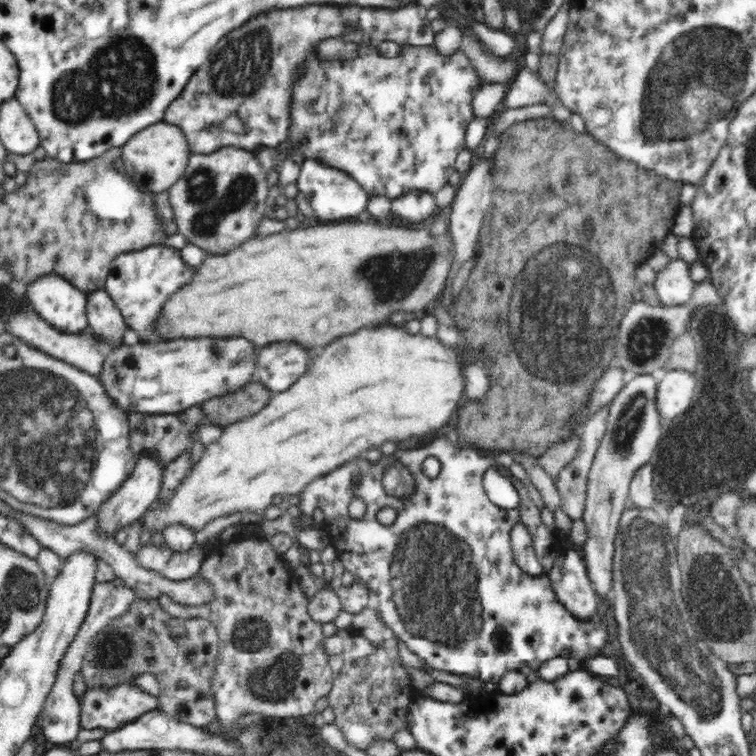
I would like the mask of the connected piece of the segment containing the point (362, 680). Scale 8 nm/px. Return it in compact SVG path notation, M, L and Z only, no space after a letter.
M352 626L326 637L327 658L334 673L328 704L335 714L334 724L341 728L352 748L364 750L377 740L392 740L406 726L410 704L421 697L418 688L410 683L410 668L402 666L398 638L391 633L384 637L386 640L374 644Z

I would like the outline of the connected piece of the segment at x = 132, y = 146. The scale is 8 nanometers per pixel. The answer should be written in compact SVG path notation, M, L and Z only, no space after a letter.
M160 122L160 124L154 124L150 128L136 132L121 147L121 152L127 176L141 191L153 194L168 191L177 180L182 178L191 155L186 135L180 127L166 124L166 122Z

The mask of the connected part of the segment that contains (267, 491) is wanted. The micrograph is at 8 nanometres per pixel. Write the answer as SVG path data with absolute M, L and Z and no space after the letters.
M386 324L385 326L376 327L374 329L362 329L352 335L346 335L345 337L340 337L332 340L324 347L317 349L315 354L310 358L310 364L307 365L306 372L304 372L302 376L298 378L298 380L294 381L294 384L290 385L290 388L287 388L284 390L284 392L272 392L270 394L270 400L267 401L267 404L264 405L264 408L260 409L258 413L255 413L255 416L247 417L245 420L224 427L223 434L219 437L219 440L215 441L213 444L208 444L205 446L202 457L199 458L198 462L195 462L195 464L191 466L192 470L188 472L186 477L182 478L181 484L175 489L175 492L171 494L172 500L170 500L170 502L168 502L164 508L160 508L160 510L152 510L152 512L148 510L148 514L144 514L144 530L150 530L150 532L158 532L158 530L162 530L162 528L166 527L184 526L190 527L190 530L193 531L200 530L200 528L202 528L204 524L208 524L212 518L218 518L218 516L226 516L226 514L232 514L232 512L246 512L246 510L250 510L250 512L260 512L260 514L264 514L264 508L268 508L268 506L272 504L272 498L274 498L274 496L292 496L292 494L301 495L304 488L306 488L308 484L313 483L314 480L325 476L330 472L333 472L336 468L340 468L342 464L346 464L346 462L350 462L354 458L364 455L369 449L373 447L380 449L385 442L400 442L400 440L406 440L406 438L412 438L412 436L426 436L426 434L430 434L430 432L434 432L434 430L442 428L444 424L448 424L448 422L450 422L450 414L454 414L454 408L458 406L458 400L464 396L464 376L462 376L462 356L464 356L464 353L462 353L460 349L454 349L454 347L448 348L448 346L444 346L442 341L440 341L436 335L425 337L420 332L410 335L410 333L408 333L406 330L400 330L400 328L402 328L402 325L398 325L398 328L394 328L394 326Z

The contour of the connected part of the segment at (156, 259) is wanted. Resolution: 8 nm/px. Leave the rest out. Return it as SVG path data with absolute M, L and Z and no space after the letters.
M161 244L150 245L114 257L104 289L125 318L126 328L136 332L139 342L158 342L160 338L155 334L154 326L151 326L155 322L155 317L171 294L178 292L178 288L182 288L184 284L190 284L195 268L184 263L178 249Z

